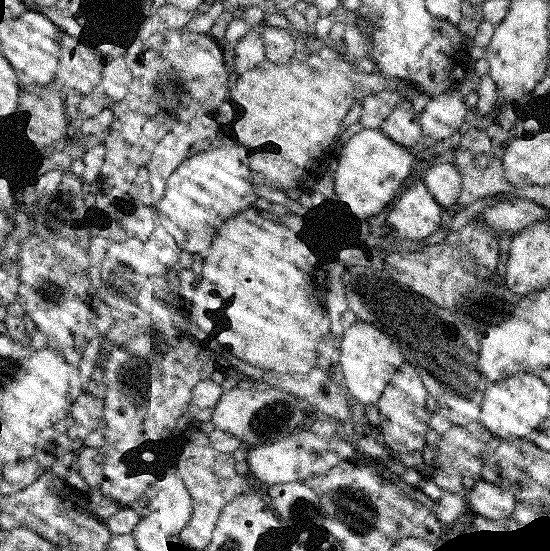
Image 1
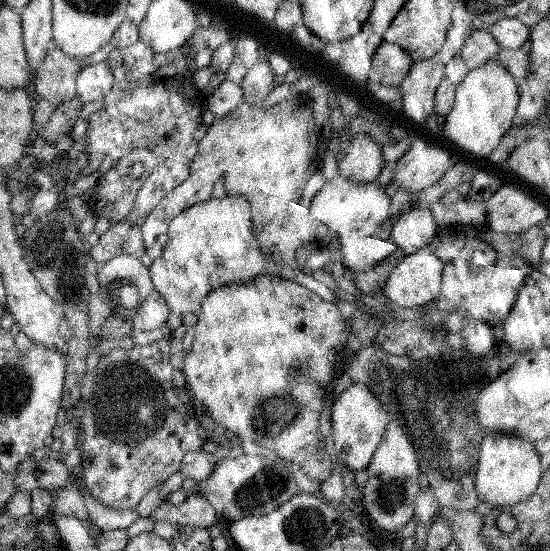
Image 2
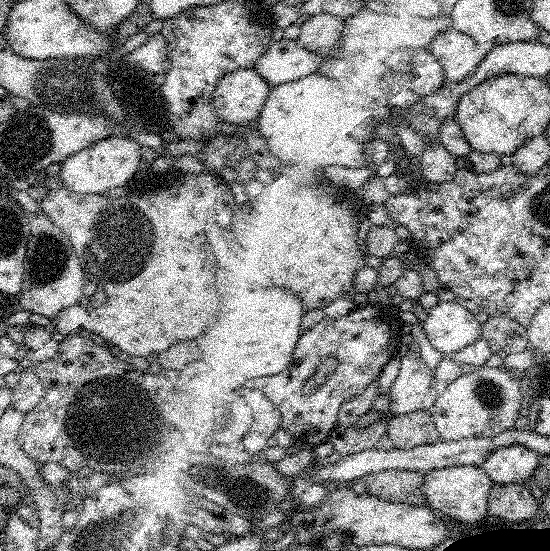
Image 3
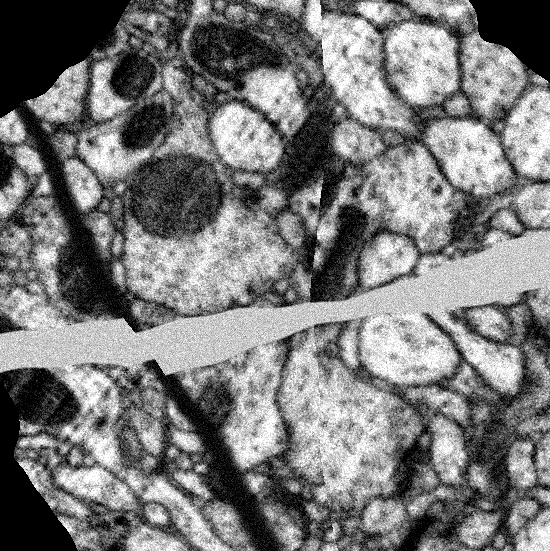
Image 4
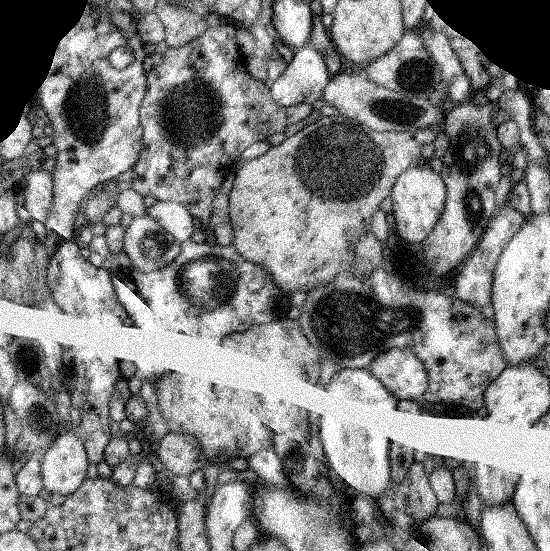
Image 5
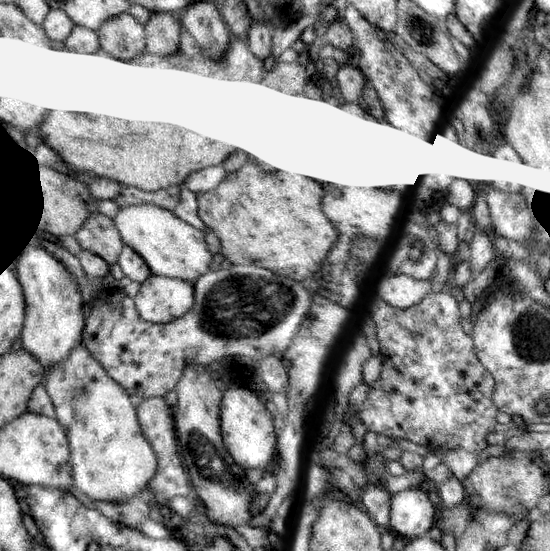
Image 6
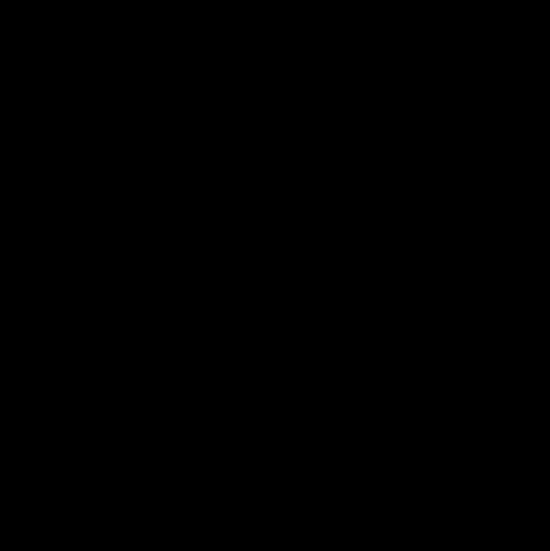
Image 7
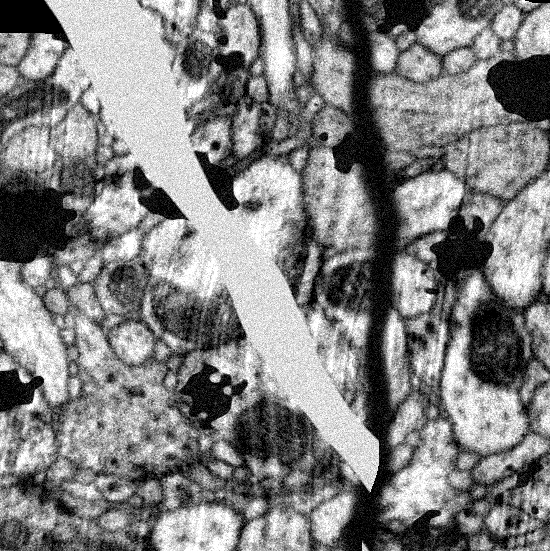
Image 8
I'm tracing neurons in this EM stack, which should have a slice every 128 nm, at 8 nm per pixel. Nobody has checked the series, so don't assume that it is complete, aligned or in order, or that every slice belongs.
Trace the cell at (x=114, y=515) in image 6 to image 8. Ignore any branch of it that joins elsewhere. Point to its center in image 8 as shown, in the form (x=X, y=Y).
(x=492, y=469)

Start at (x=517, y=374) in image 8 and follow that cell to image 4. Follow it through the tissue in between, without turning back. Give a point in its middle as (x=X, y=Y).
(x=348, y=49)

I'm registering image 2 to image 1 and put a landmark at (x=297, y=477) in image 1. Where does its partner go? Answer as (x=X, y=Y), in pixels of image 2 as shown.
(x=279, y=548)

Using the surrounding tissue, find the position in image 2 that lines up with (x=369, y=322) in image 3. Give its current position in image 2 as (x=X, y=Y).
(x=179, y=109)

